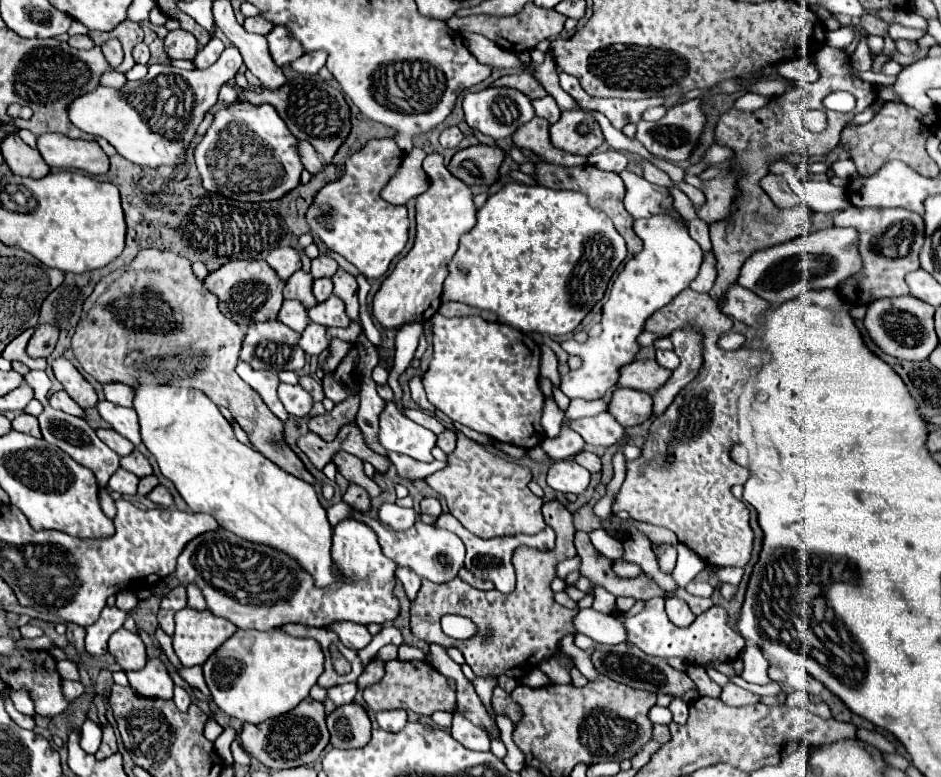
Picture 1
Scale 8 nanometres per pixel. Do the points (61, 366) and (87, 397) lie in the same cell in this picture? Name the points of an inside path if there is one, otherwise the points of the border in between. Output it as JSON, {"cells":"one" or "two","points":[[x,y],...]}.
{"cells":"one","points":[[74,383]]}

